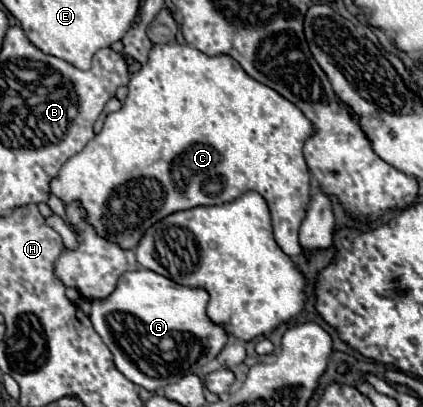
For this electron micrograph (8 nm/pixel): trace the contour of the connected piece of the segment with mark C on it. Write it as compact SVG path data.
M153 45L151 53L149 53L149 61L141 67L141 71L137 71L131 81L129 81L129 95L123 101L123 107L115 113L109 113L105 119L105 125L101 129L99 135L95 135L81 153L77 153L75 157L71 157L59 171L59 175L55 179L51 179L51 195L59 197L65 205L67 203L79 203L85 209L85 217L87 223L91 223L95 227L97 235L103 235L103 239L111 239L111 243L119 243L119 247L123 249L135 249L139 245L139 239L143 237L143 231L147 231L147 227L155 225L159 219L165 219L167 215L175 213L175 211L187 211L191 207L209 207L209 205L223 205L223 203L231 203L237 197L241 197L247 191L257 191L269 205L271 211L271 221L273 221L273 235L277 245L289 255L289 257L297 257L303 253L299 241L297 241L297 233L299 233L299 225L305 217L307 211L307 203L309 203L309 169L305 163L305 157L301 153L305 139L313 133L311 121L301 113L299 107L295 107L291 101L287 101L285 97L281 97L277 91L273 91L271 87L251 79L241 65L229 57L229 55L215 55L209 57L205 53L201 53L199 49L191 47L191 45Z

